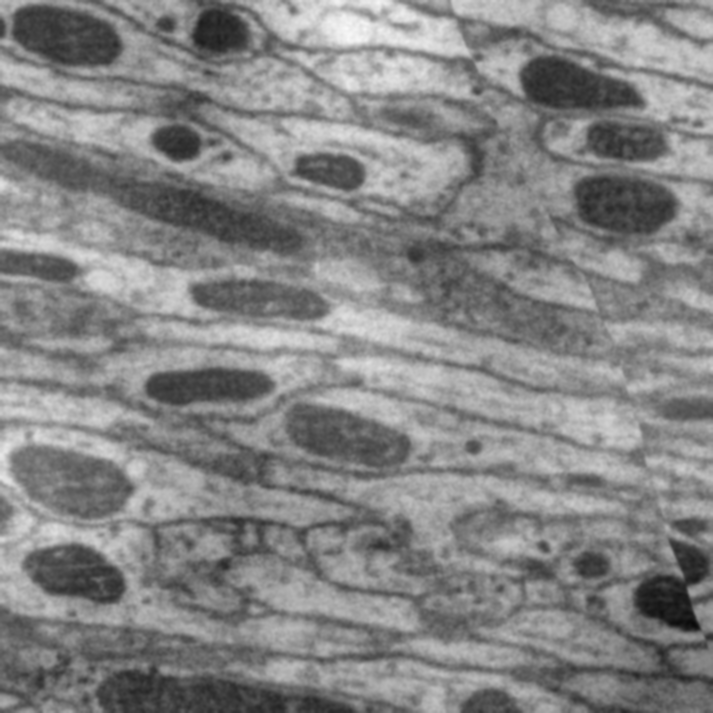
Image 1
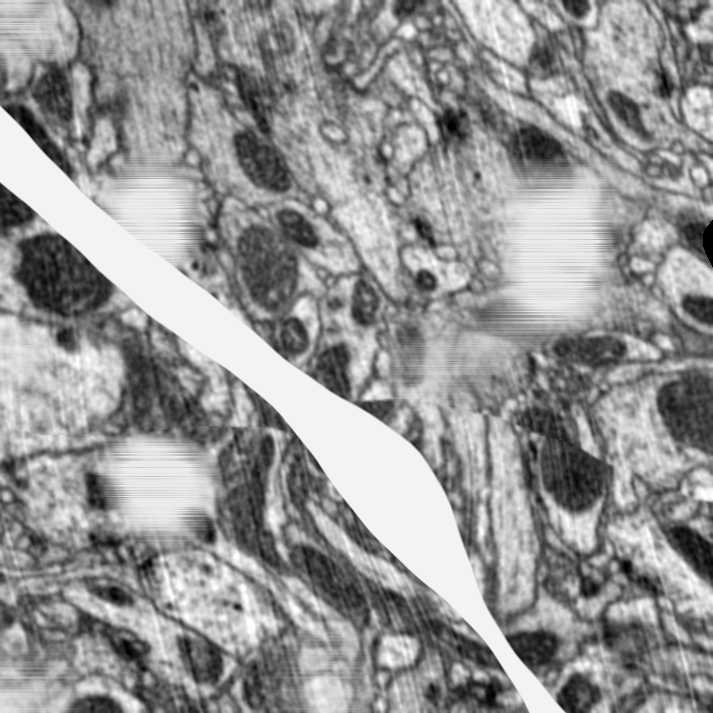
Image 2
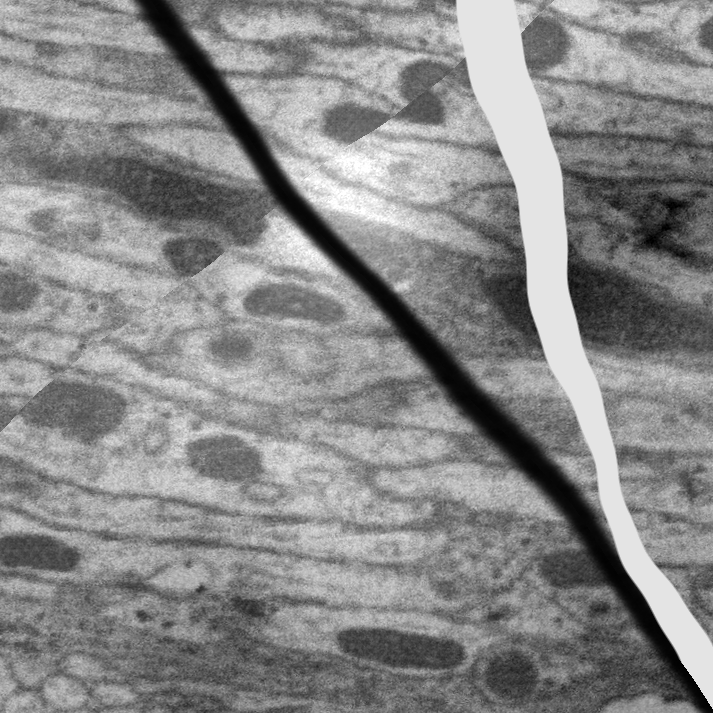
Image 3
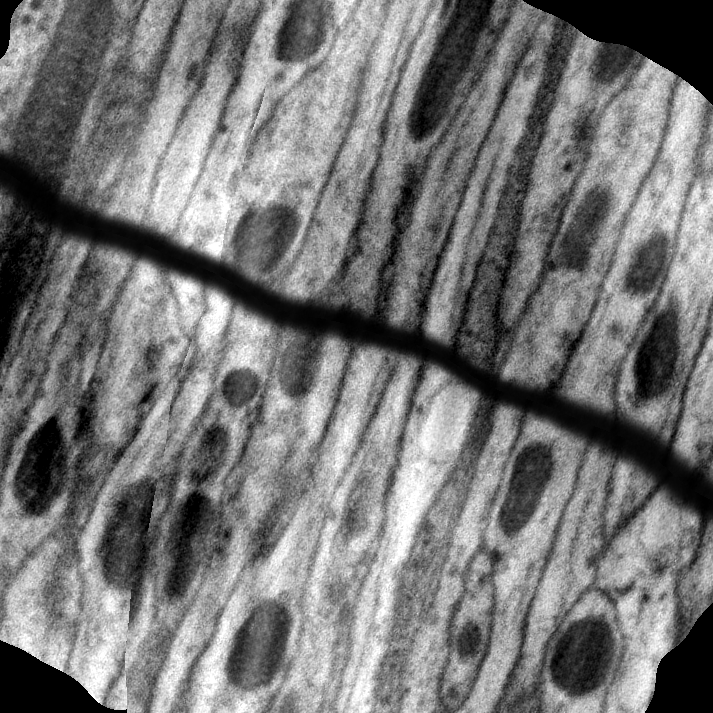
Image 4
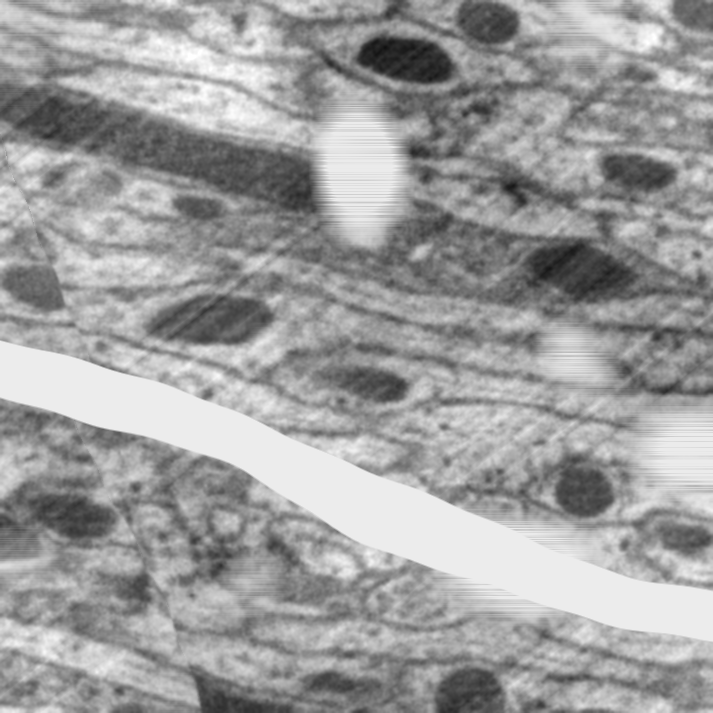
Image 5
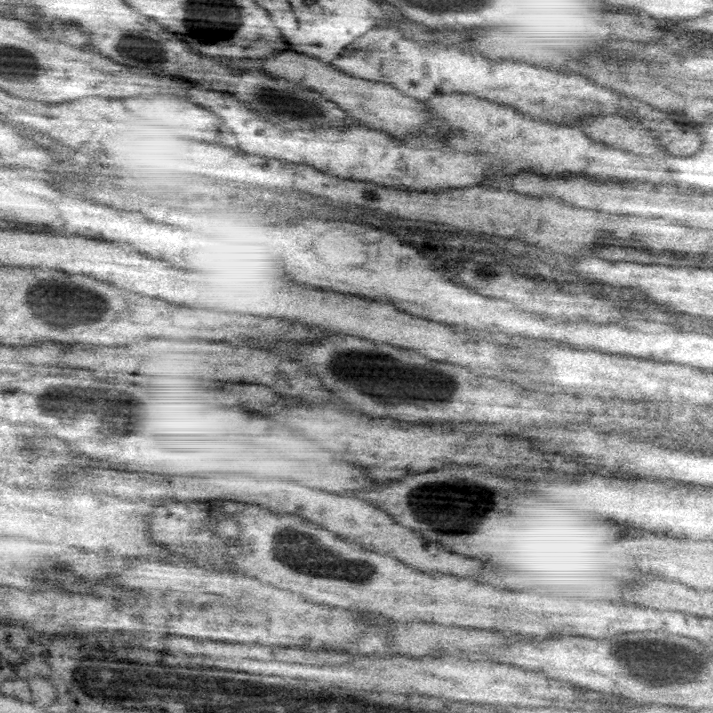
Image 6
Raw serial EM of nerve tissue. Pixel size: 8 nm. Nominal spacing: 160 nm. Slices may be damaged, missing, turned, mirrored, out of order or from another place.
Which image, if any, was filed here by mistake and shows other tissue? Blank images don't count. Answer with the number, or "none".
2

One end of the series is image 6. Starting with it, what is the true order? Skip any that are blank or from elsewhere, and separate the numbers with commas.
6, 4, 1, 5, 3

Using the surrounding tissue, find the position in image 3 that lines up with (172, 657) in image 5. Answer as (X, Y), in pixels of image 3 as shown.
(190, 587)

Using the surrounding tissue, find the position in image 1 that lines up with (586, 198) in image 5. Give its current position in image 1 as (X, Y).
(579, 221)

